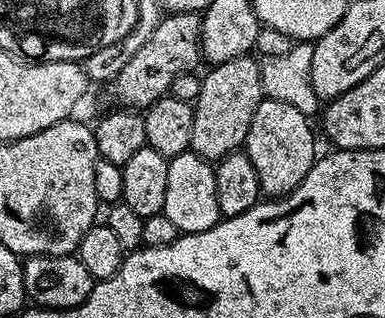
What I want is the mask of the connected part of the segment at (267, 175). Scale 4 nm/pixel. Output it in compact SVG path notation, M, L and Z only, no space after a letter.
M263 97L256 108L252 125L248 128L244 152L248 160L252 160L252 168L256 168L262 194L267 199L285 198L291 194L314 166L314 130L310 122L308 115L284 100Z

